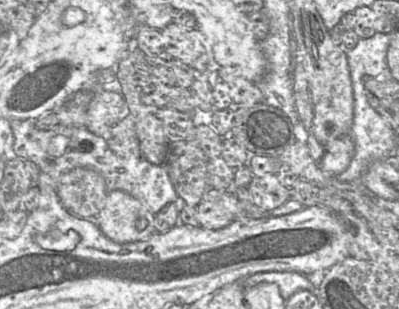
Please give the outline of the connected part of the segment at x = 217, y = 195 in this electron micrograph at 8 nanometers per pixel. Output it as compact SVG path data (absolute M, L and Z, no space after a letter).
M207 188L197 206L199 226L221 229L239 218L239 202L231 191Z

